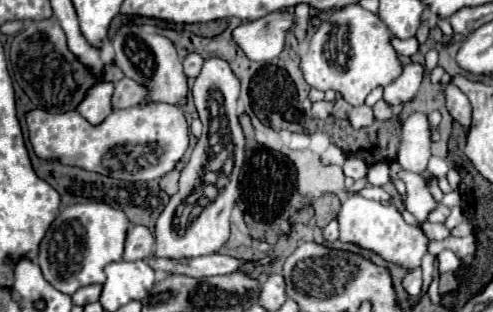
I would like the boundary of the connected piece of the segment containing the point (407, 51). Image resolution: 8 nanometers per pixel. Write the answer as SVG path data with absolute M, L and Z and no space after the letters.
M391 35L391 47L395 49L395 53L397 53L399 57L403 57L403 55L411 57L411 55L419 49L419 43L417 43L417 39L415 39L415 37L409 37L409 39L399 39L399 37Z

